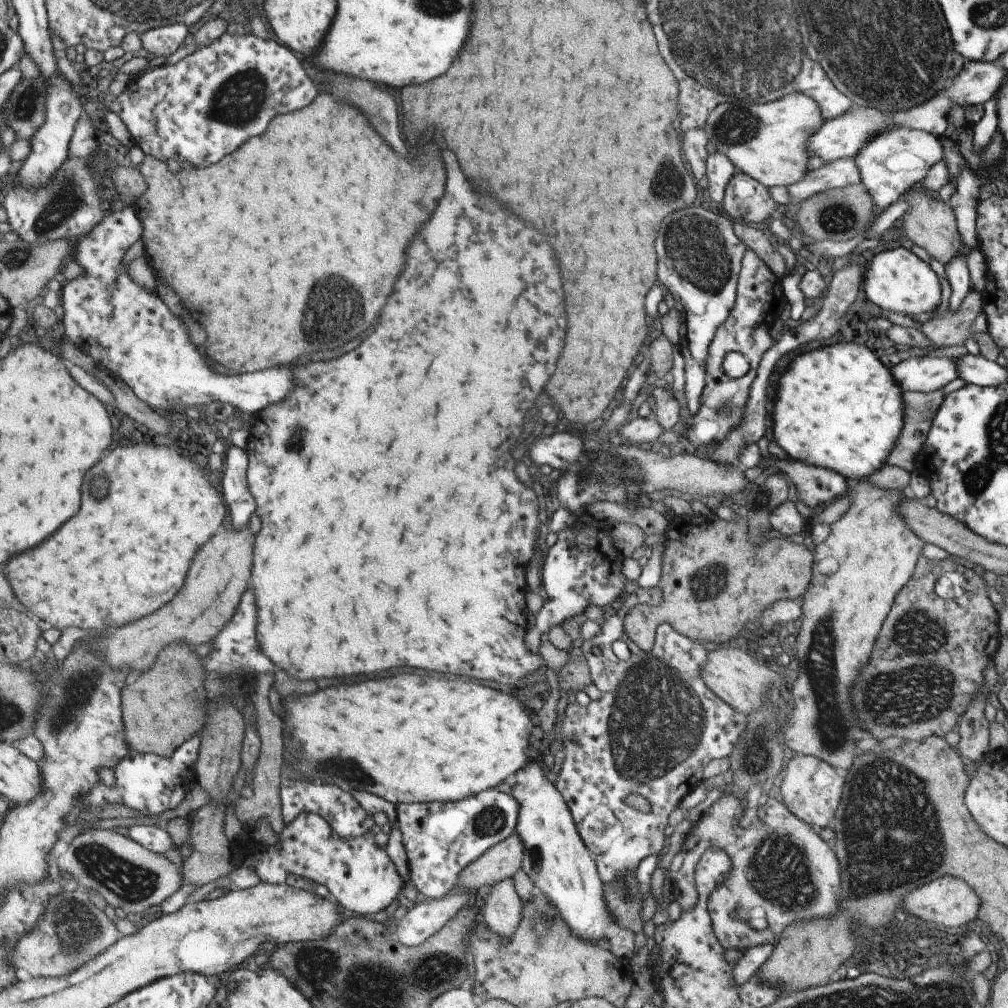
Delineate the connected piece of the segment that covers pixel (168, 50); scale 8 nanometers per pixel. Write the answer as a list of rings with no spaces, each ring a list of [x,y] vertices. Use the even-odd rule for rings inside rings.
[[[173,21],[169,25],[147,31],[142,37],[144,48],[155,56],[171,56],[181,46],[185,46],[185,38],[189,27],[181,21]]]

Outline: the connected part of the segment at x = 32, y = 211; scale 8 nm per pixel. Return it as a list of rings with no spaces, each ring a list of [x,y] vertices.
[[[70,155],[60,172],[45,187],[25,191],[20,184],[9,184],[5,193],[8,224],[20,239],[31,245],[47,245],[62,239],[79,240],[89,235],[105,218],[99,186],[91,176],[89,162]]]

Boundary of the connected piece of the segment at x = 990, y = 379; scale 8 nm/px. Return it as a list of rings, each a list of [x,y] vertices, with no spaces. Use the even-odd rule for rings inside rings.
[[[969,353],[957,357],[954,360],[957,378],[965,383],[971,383],[980,387],[995,386],[999,383],[1007,383],[1007,370],[1001,361],[987,360],[981,355]]]

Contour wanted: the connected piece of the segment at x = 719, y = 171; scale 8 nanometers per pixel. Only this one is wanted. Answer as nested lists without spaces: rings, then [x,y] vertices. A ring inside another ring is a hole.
[[[715,151],[707,156],[707,172],[709,188],[707,194],[713,203],[720,204],[727,181],[737,172],[724,154]]]

